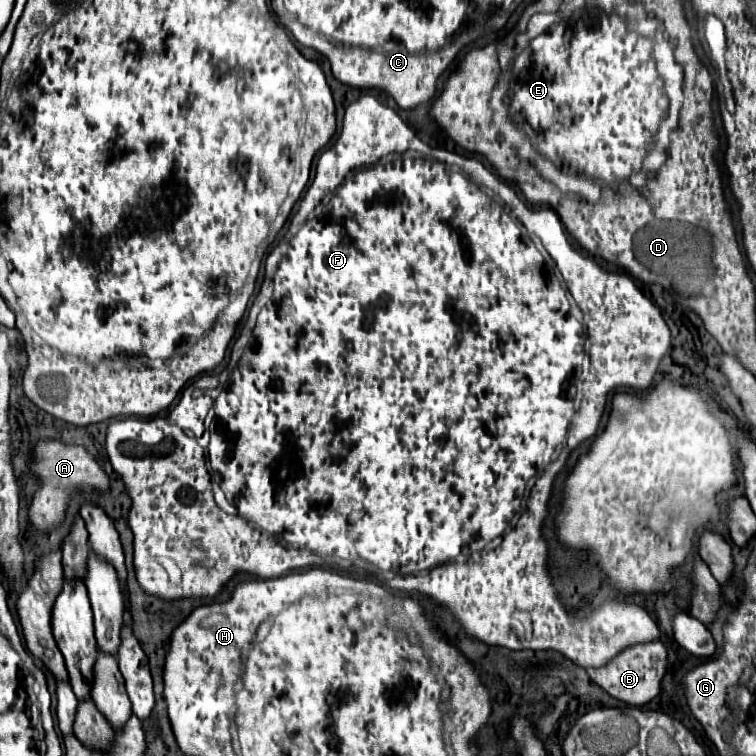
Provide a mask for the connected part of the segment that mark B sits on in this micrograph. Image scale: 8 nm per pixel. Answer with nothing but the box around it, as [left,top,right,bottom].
[587,640,667,706]

